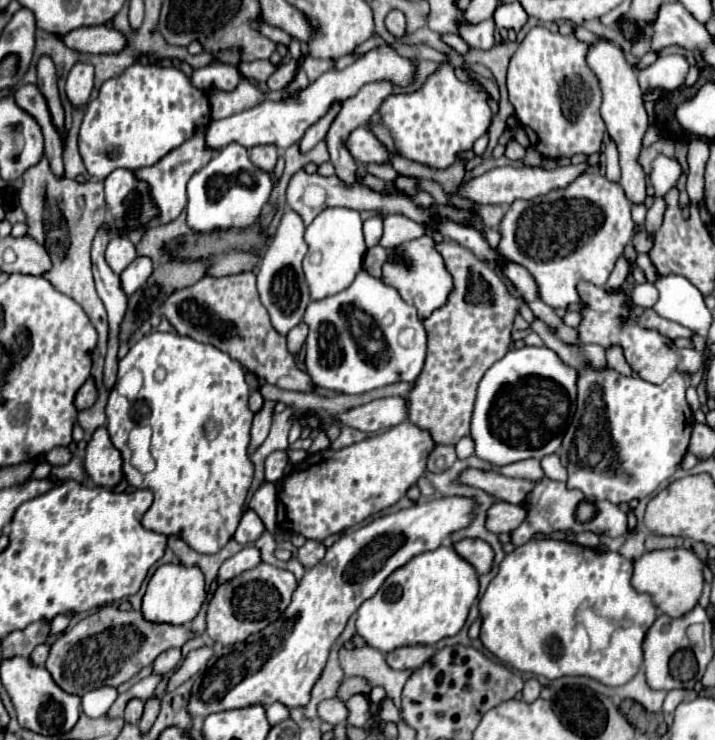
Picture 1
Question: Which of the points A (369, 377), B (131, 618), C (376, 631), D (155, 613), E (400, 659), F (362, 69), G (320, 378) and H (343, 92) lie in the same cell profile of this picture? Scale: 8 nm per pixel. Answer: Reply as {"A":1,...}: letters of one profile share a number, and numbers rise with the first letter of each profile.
{"A":1,"B":2,"C":3,"D":4,"E":5,"F":6,"G":1,"H":6}

